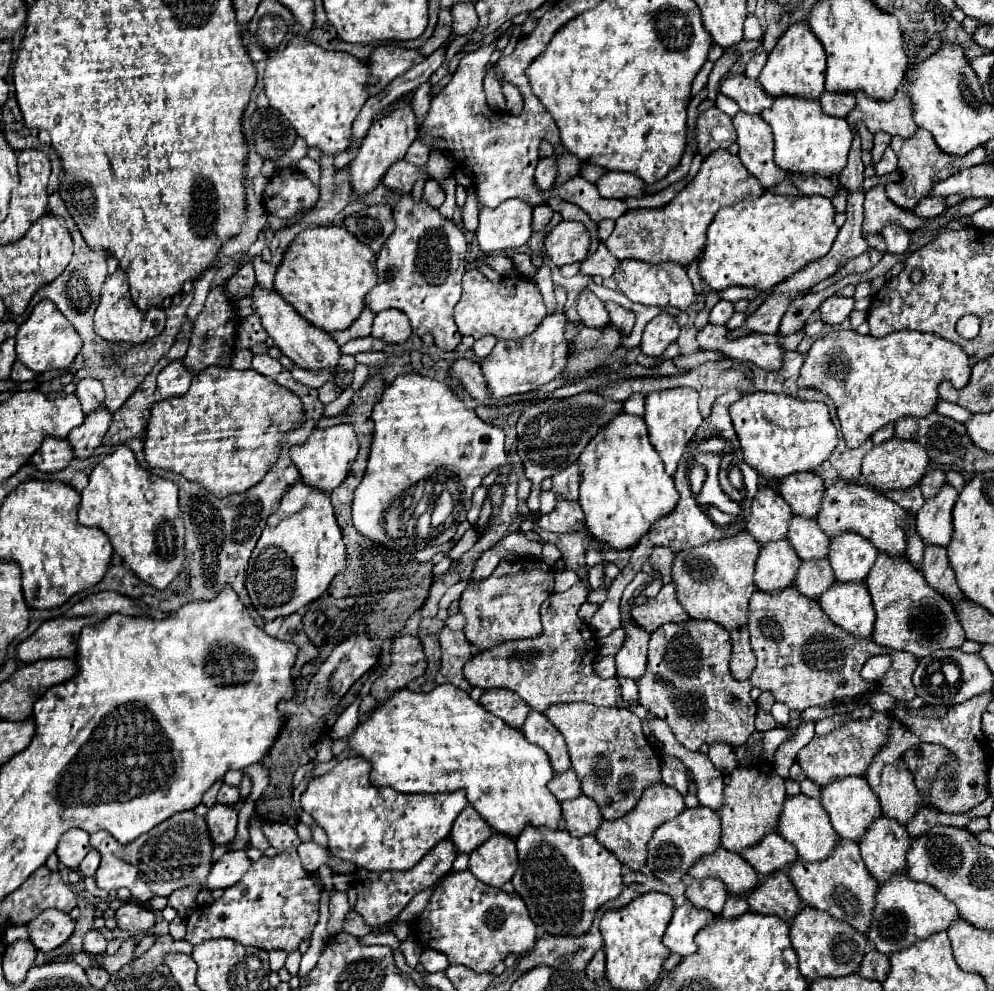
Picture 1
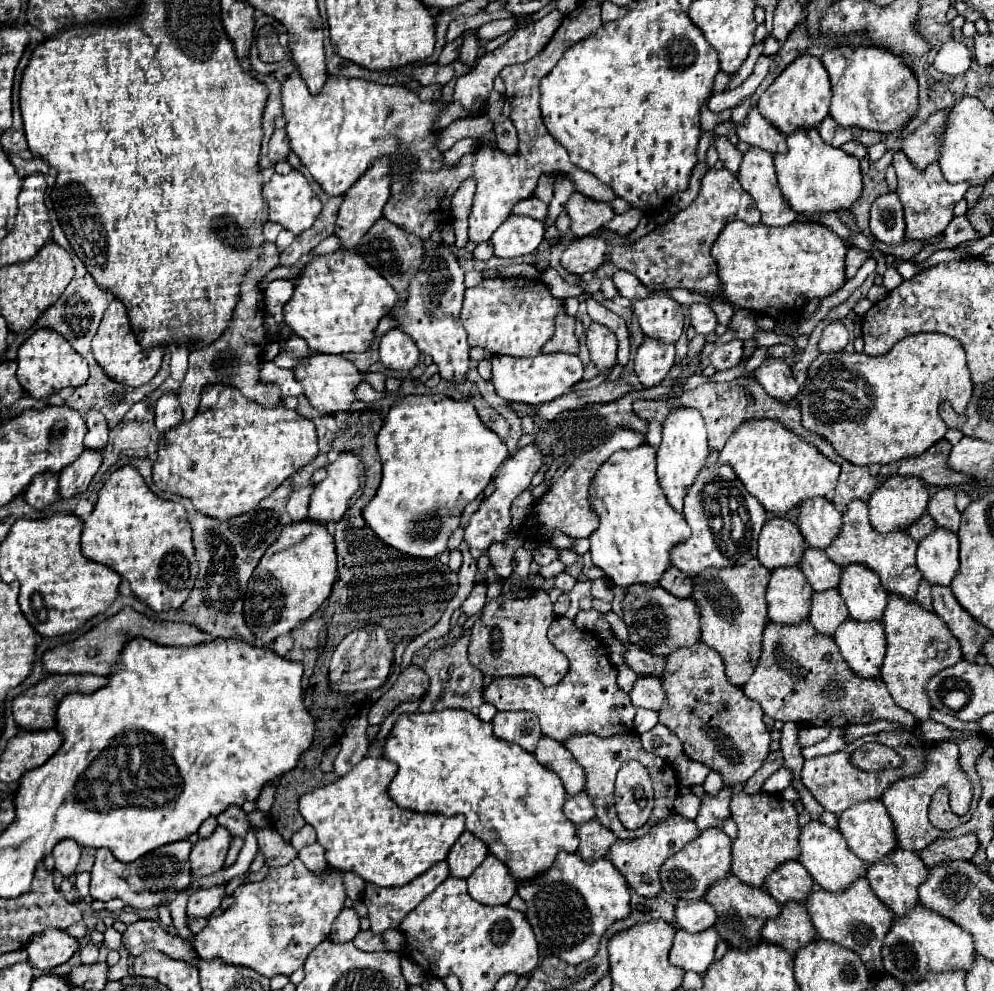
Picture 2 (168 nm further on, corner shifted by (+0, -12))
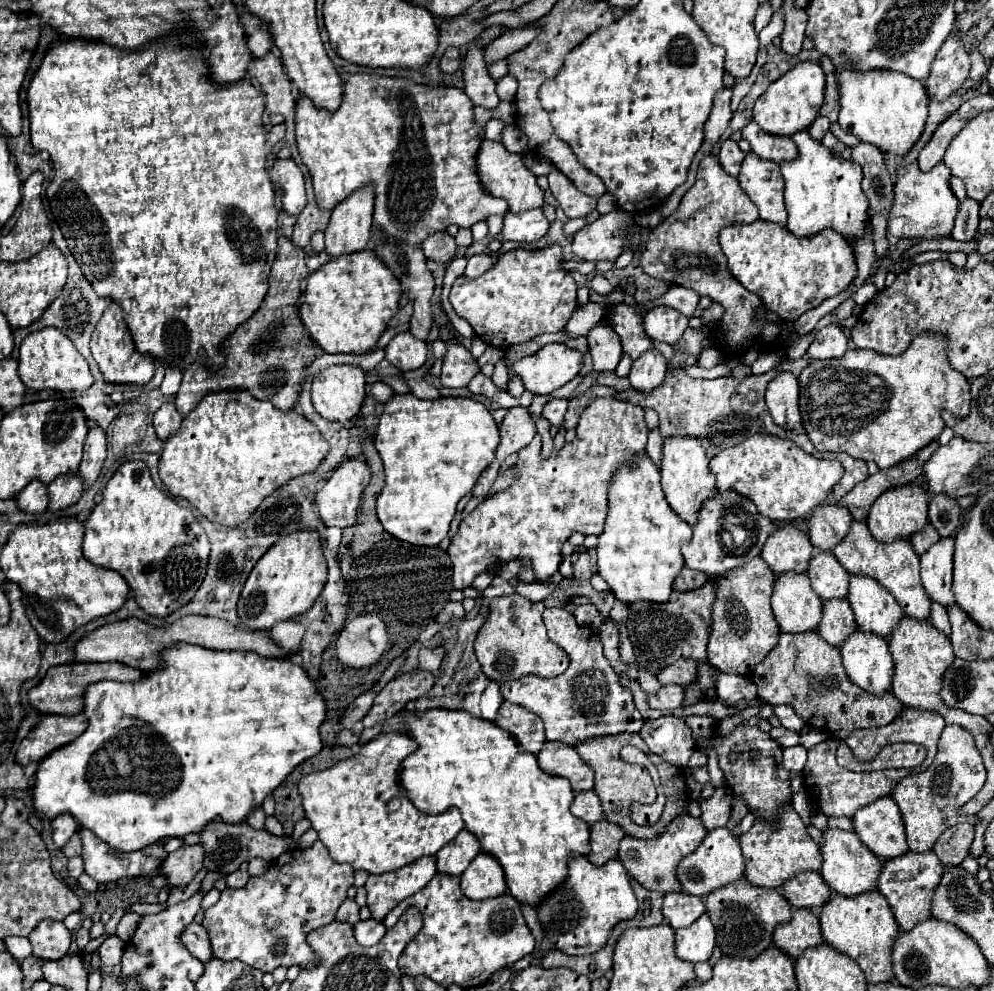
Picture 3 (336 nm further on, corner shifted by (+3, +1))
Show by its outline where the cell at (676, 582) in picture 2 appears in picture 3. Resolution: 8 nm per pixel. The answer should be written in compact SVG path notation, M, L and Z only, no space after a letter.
M682 569L682 573L678 575L678 581L674 581L674 591L692 591L692 589L698 589L702 587L710 577L708 575L702 575L698 571L690 571L690 569Z

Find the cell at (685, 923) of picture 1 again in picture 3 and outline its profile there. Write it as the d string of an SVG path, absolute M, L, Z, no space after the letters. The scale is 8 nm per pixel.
M704 913L700 919L696 919L690 927L676 931L676 953L680 959L698 963L708 961L714 951L714 925L710 917Z

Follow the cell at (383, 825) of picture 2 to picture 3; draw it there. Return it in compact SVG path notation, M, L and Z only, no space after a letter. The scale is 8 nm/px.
M382 733L374 741L360 747L360 751L336 763L334 767L318 773L304 775L298 783L298 791L302 795L302 805L306 809L306 817L318 833L318 839L328 847L330 857L338 863L350 863L356 871L364 869L374 875L382 875L388 871L396 871L424 855L436 855L446 843L450 843L462 829L464 821L458 809L448 809L438 817L420 813L404 789L400 787L400 763L418 749L418 743L408 733Z

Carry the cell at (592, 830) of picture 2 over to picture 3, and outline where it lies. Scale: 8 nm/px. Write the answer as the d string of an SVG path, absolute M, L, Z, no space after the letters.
M600 821L598 825L592 825L592 837L590 837L592 851L588 855L588 861L594 865L606 865L608 861L616 859L622 837L626 837L622 827L610 821Z

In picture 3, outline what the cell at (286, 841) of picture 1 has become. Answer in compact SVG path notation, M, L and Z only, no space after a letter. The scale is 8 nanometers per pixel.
M246 823L246 825L210 825L210 829L206 829L206 833L202 833L202 837L200 837L200 845L206 851L204 869L206 871L220 871L222 875L230 875L244 861L248 861L252 857L262 857L268 863L276 861L282 853L294 849L296 841L292 837L274 837L272 833L268 833L264 829L256 831Z

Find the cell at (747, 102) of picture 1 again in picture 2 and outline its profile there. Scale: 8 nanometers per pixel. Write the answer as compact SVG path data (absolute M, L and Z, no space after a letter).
M751 106L747 118L737 128L739 140L759 146L769 152L785 152L785 134L781 134L769 120L765 120L755 106Z

